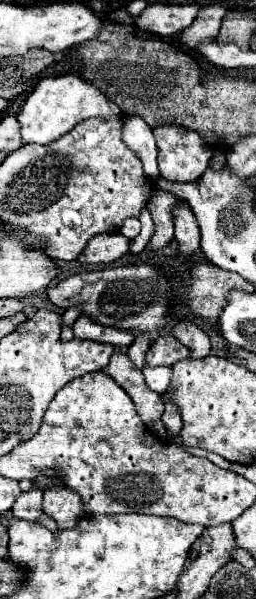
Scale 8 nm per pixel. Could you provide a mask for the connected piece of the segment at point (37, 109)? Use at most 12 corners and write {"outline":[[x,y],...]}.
{"outline":[[78,75],[42,79],[16,119],[48,145],[120,109]]}

